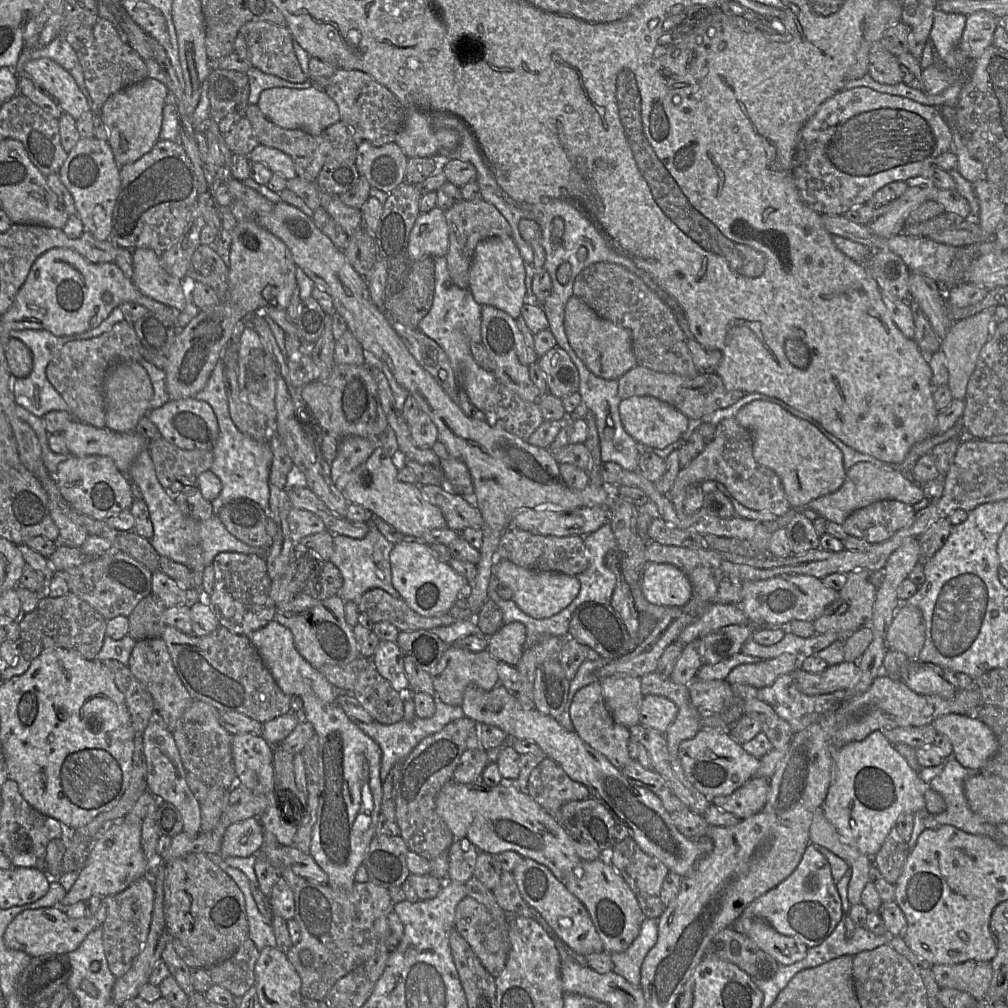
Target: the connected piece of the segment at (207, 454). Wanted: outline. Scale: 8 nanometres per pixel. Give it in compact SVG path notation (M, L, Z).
M163 437L149 441L149 452L158 481L165 488L184 476L198 477L210 470L213 462L212 450L185 450L171 444Z

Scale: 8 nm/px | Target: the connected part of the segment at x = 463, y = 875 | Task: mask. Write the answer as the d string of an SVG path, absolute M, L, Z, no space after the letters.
M455 839L448 849L447 881L466 883L474 876L480 851L467 839Z

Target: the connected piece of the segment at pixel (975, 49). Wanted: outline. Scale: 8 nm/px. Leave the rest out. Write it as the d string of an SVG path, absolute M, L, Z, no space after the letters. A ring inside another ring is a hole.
M976 12L967 16L959 49L967 59L976 60L993 45L993 36L1000 19L988 12Z

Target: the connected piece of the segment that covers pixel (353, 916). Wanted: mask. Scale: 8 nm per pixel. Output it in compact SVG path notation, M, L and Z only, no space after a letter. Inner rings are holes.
M264 831L263 844L259 853L264 860L279 871L281 877L285 879L293 892L295 901L293 920L300 926L301 938L285 953L301 978L302 997L320 1002L341 978L365 964L375 952L377 943L382 936L387 940L388 924L386 917L394 904L390 898L389 890L371 881L355 883L350 891L342 891L328 884L318 883L296 875L290 868L285 867L279 859L278 847L280 846L283 845L277 841L272 833Z

